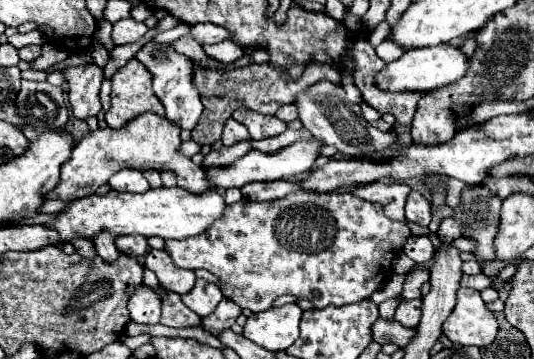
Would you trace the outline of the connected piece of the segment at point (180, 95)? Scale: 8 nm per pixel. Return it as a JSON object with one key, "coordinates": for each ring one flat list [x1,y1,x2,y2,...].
{"coordinates":[[148,41,146,45,142,45,142,49,136,53,136,59,152,73,154,93,166,109,166,119,178,125,180,129,194,129,194,125,202,115,202,103,200,103,198,89,190,79,190,71,192,71,190,59,176,53,170,45,158,45,154,41]]}

